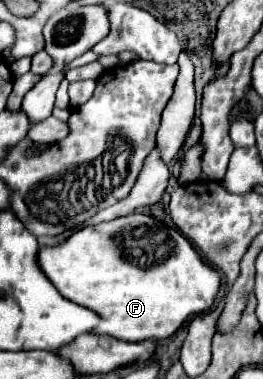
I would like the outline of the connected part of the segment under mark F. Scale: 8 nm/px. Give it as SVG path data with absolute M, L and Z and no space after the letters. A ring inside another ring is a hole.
M143 213L83 227L67 237L61 245L41 247L37 253L37 263L53 287L61 291L61 295L101 315L101 327L93 331L95 335L109 335L121 341L171 337L183 321L191 319L193 315L201 315L215 305L221 285L221 275L201 259L201 255L177 229Z

